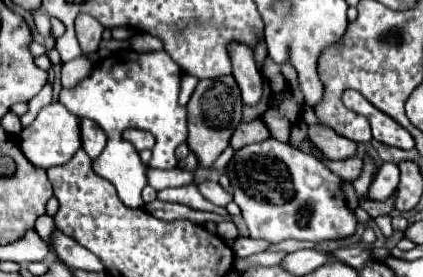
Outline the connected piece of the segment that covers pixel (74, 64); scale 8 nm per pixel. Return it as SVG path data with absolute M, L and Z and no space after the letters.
M76 58L62 66L62 86L76 86L80 78L86 78L92 72L92 62L88 58Z

